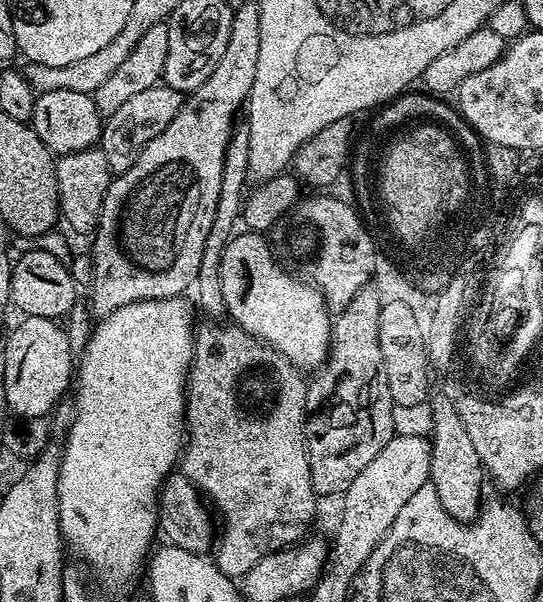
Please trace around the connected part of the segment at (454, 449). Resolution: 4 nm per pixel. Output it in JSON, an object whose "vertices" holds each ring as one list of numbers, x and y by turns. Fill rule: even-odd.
{"vertices":[[435,392,432,400,429,402,432,411,432,436,429,438,431,443,431,471,429,484,434,486,434,496,440,499,444,511,452,515,452,519,463,523,469,523,478,518,480,510,483,508,482,502,482,477,484,481,484,470,480,455,476,455,476,447,472,447,472,439,464,427,464,419,456,411,453,400,444,394]]}

